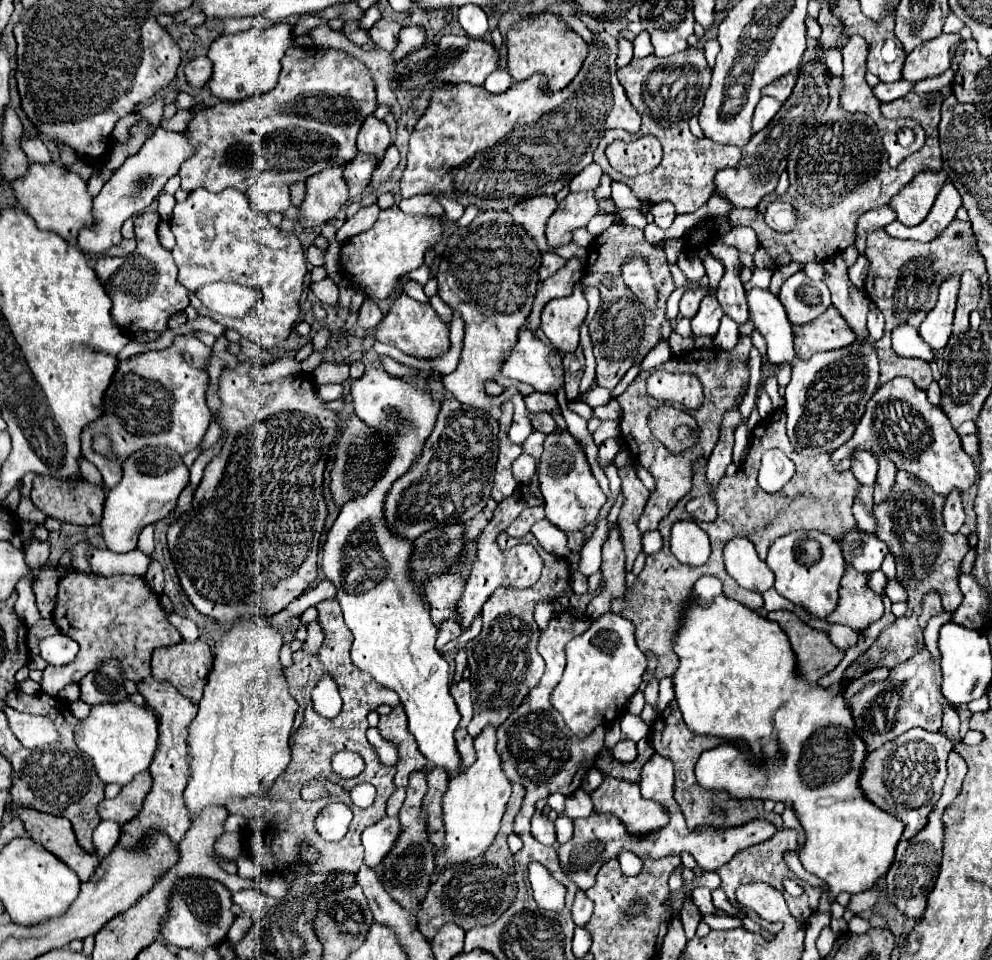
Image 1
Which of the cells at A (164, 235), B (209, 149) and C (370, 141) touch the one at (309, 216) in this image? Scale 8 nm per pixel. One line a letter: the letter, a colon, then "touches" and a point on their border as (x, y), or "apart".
A: apart
B: touches (324, 169)
C: apart

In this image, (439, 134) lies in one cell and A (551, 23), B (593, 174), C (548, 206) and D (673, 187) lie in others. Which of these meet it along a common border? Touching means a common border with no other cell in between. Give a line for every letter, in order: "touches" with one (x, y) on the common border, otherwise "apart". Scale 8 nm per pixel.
A: touches (547, 79)
B: touches (578, 172)
C: touches (531, 197)
D: touches (628, 99)

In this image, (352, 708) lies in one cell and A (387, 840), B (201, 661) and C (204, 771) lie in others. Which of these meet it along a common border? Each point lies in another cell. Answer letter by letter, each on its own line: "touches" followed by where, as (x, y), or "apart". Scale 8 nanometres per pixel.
A: touches (361, 835)
B: apart
C: touches (274, 780)

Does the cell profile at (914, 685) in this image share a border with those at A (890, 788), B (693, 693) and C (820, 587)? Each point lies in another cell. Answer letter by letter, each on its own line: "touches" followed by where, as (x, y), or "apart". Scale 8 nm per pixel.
A: touches (902, 734)
B: touches (855, 726)
C: apart

